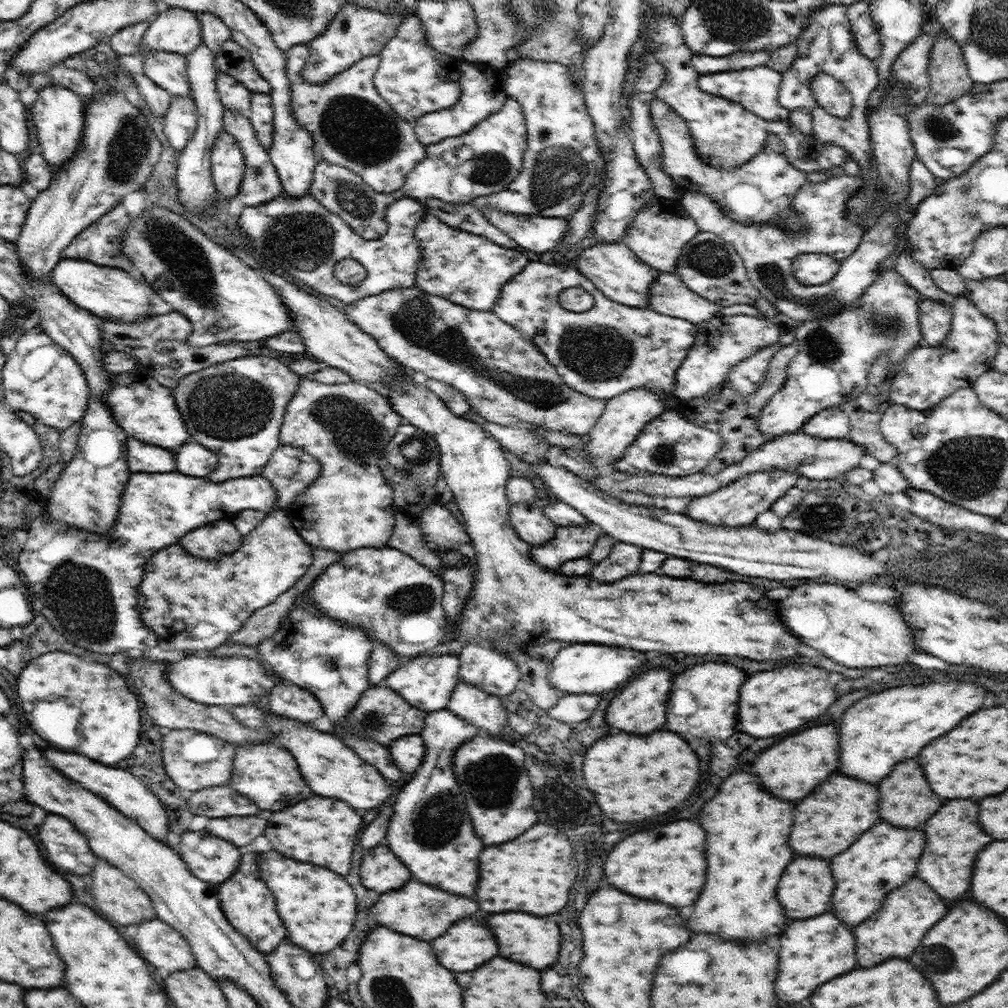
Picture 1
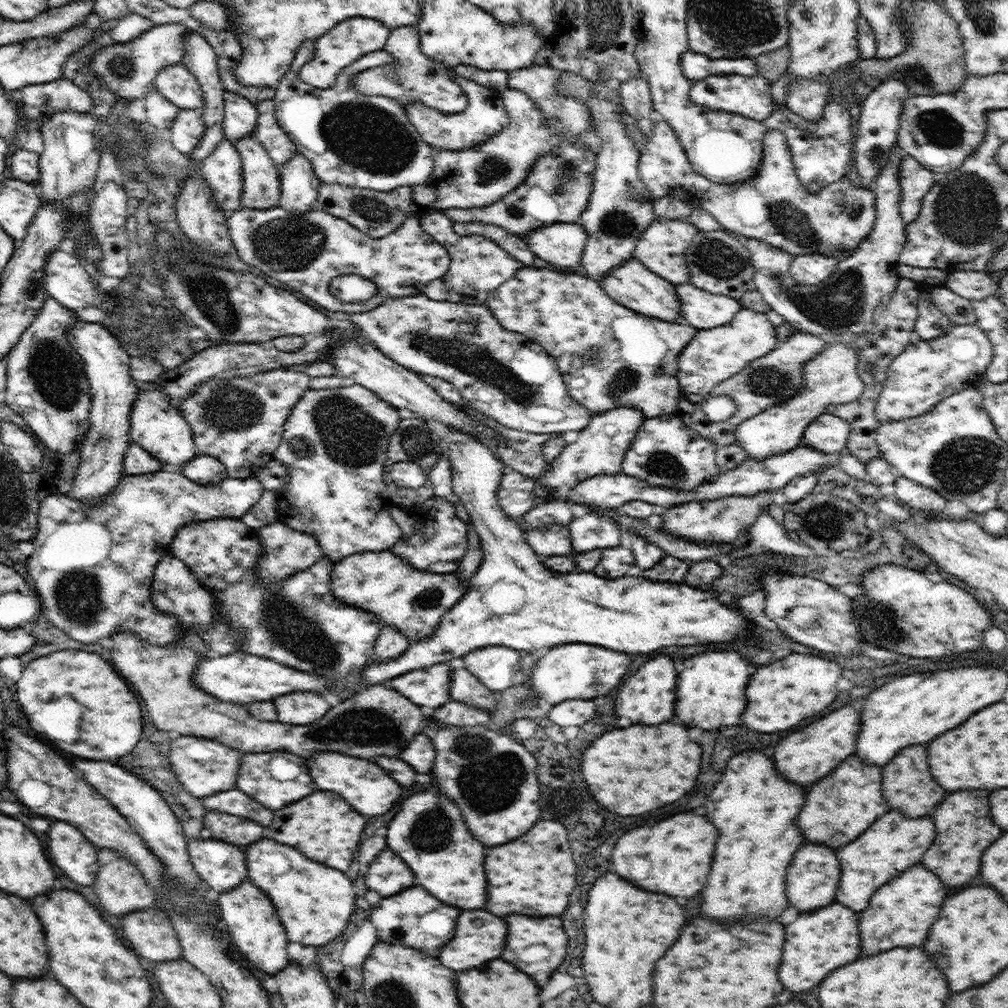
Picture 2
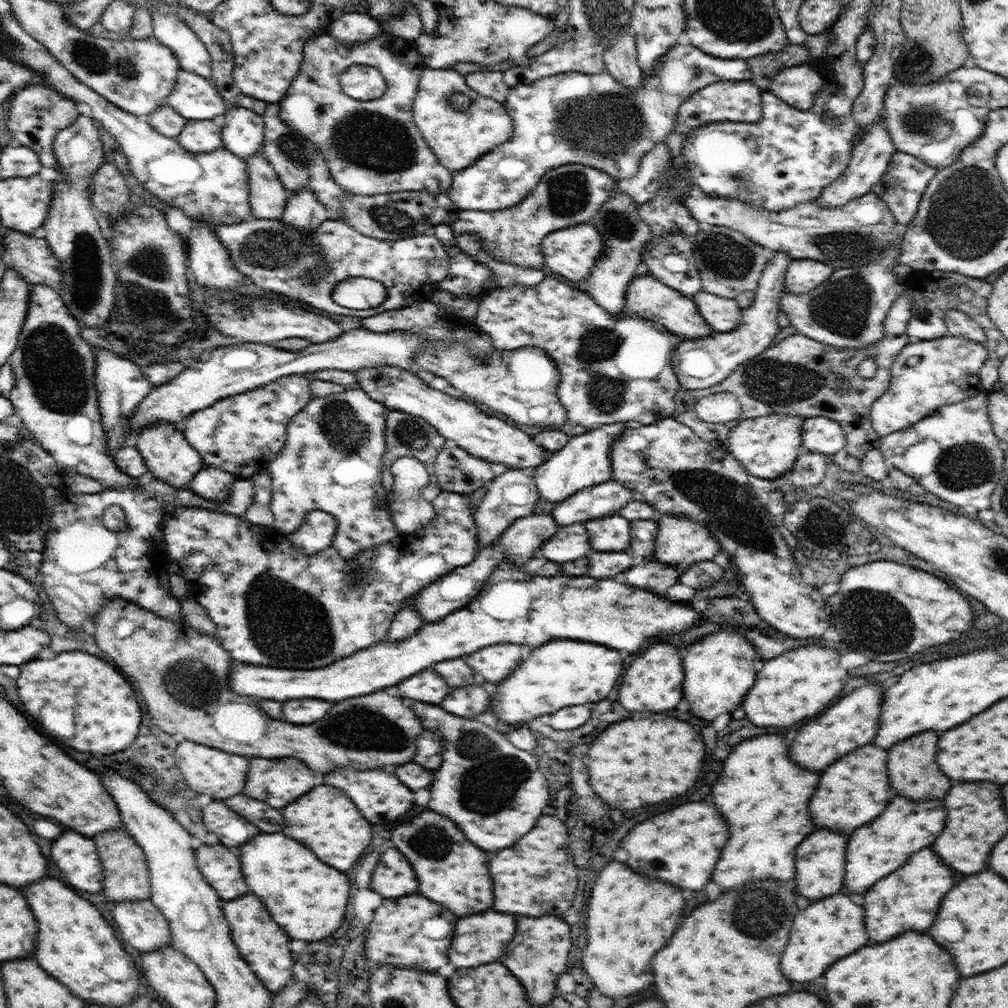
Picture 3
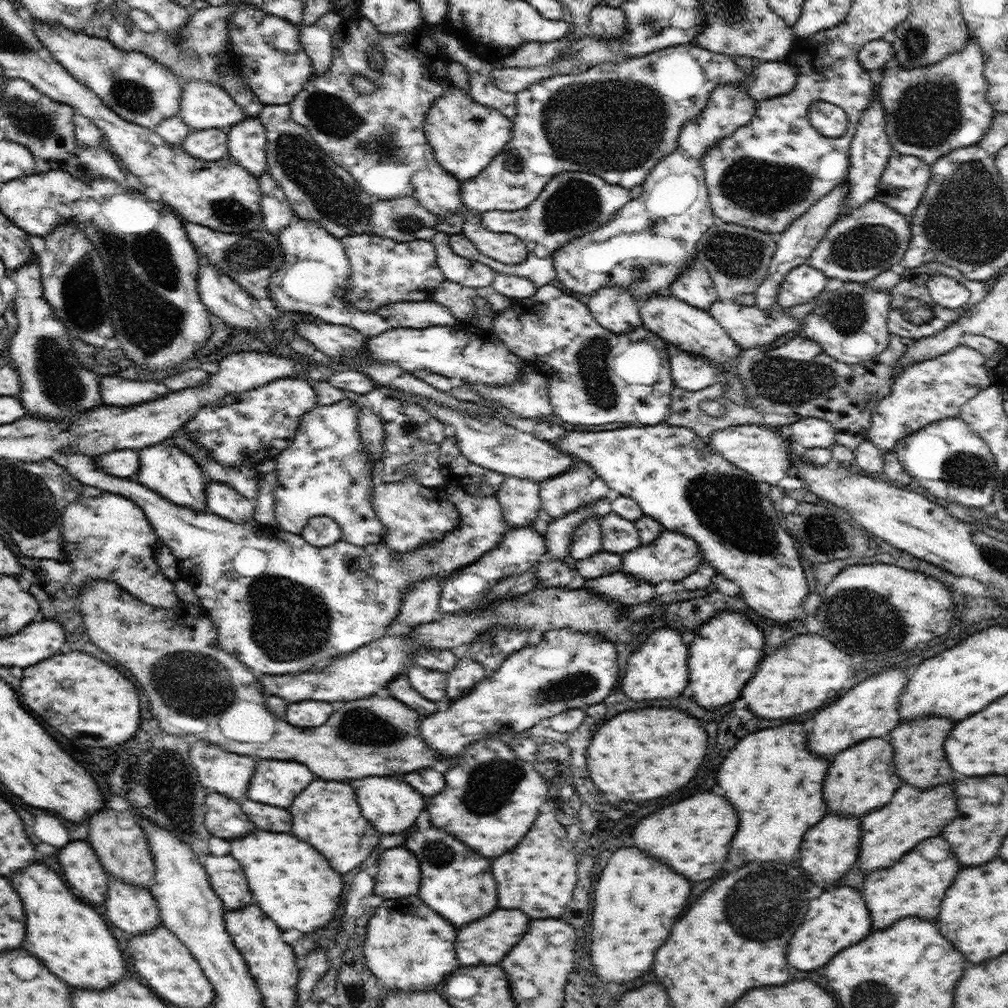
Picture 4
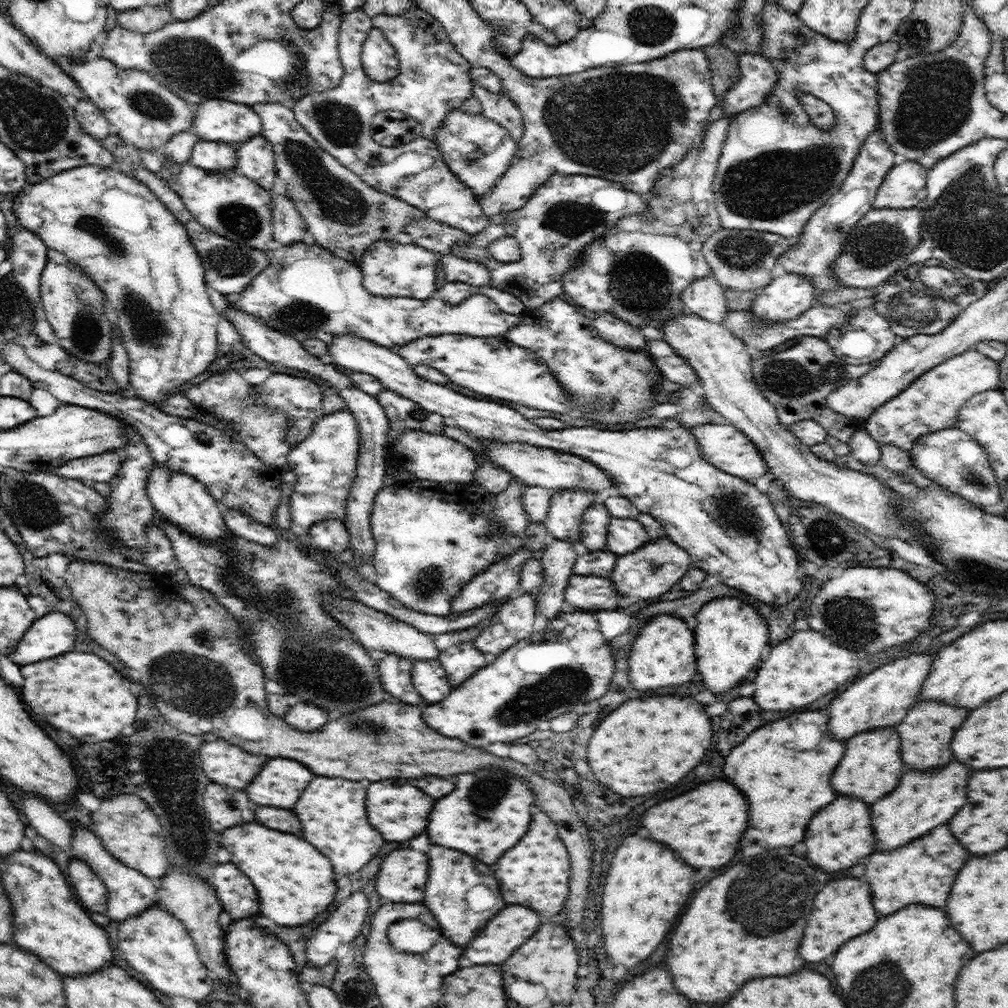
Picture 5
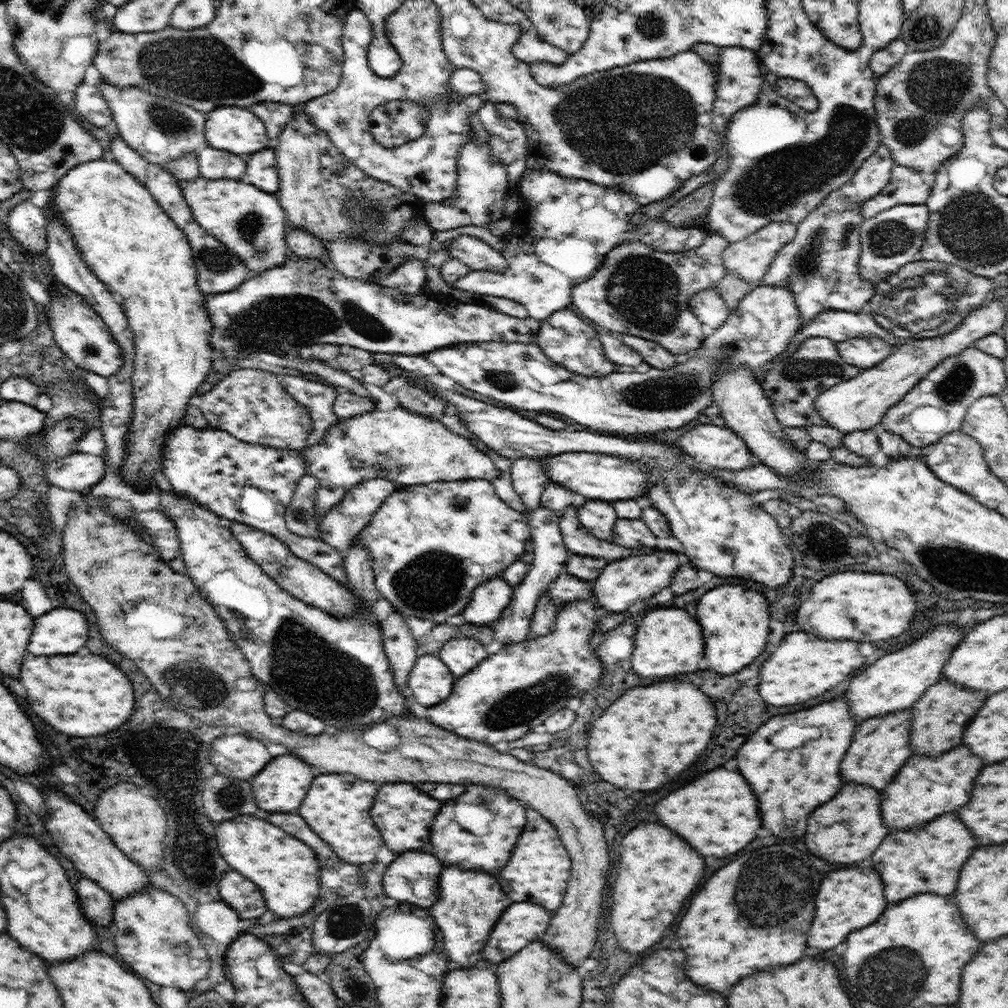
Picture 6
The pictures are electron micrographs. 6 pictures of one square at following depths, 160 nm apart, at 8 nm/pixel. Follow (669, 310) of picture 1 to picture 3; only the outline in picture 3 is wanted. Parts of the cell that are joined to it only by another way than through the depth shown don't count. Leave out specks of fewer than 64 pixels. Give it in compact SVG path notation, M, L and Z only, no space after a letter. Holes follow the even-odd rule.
M701 290L693 296L702 318L715 332L730 333L738 328L742 311L735 299L724 298Z

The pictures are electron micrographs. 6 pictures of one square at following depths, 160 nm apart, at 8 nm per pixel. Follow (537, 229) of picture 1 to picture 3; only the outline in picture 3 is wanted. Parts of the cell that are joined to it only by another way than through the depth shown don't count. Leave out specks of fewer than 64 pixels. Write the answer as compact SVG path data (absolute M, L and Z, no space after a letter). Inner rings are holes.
M590 222L563 228L562 230L554 230L548 236L545 236L541 242L545 265L552 270L553 275L559 278L562 276L572 282L578 282L589 276L595 264L601 258L601 254L605 252L605 248L607 248L605 238Z

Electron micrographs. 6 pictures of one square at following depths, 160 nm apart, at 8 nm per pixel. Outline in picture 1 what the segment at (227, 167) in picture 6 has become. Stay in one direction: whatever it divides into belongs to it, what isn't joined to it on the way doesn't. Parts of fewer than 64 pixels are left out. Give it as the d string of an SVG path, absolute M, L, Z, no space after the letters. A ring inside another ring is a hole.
M174 96L163 118L164 134L177 151L186 148L197 129L199 113L192 96Z

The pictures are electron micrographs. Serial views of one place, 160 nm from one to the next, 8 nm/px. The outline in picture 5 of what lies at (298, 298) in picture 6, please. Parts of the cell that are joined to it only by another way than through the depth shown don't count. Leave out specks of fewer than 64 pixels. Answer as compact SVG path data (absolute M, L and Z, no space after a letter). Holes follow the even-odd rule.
M301 240L294 244L284 244L271 250L269 266L259 272L242 294L234 297L231 304L248 314L259 316L268 326L294 337L296 332L312 335L314 332L326 332L332 336L353 334L364 340L375 342L384 348L394 348L408 344L423 336L439 334L469 334L472 336L502 336L524 321L522 314L508 314L485 294L473 294L456 306L449 305L438 296L418 300L401 296L376 296L363 285L361 268L350 264L347 260L334 256L327 248L323 248L314 240Z

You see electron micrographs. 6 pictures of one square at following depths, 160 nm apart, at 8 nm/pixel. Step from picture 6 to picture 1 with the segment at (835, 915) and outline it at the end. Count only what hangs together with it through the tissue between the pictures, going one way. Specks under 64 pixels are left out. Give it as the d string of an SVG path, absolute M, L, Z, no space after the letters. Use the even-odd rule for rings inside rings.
M826 912L816 918L792 922L780 936L780 966L776 980L776 994L786 1002L800 1002L812 992L846 972L856 968L856 940L852 928L848 928L838 916Z

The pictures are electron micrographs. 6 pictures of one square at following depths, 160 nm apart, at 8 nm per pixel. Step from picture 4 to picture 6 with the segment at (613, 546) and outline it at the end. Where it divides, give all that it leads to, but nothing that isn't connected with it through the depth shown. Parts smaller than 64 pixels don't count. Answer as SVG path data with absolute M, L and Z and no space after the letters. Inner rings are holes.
M619 518L613 529L612 541L616 544L641 549L652 550L657 546L656 536L650 532L650 528L640 519Z

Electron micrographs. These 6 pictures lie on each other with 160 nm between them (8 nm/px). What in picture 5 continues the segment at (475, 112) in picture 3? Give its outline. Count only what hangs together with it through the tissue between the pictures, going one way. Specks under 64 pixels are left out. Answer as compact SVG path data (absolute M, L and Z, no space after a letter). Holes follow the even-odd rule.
M454 109L442 121L435 136L443 161L450 170L459 178L474 196L488 194L502 175L509 170L513 156L518 150L518 143L510 136L506 127L500 126L495 120L484 116L482 113L473 114Z

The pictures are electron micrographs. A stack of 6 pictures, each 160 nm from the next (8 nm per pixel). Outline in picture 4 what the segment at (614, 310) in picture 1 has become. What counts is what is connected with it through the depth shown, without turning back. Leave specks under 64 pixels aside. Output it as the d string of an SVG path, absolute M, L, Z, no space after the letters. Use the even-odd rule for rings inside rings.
M548 283L538 288L528 298L513 299L513 303L494 319L491 330L496 333L497 338L508 347L510 352L517 354L523 360L530 360L542 366L542 371L546 375L549 385L548 395L550 395L550 405L554 410L554 415L559 416L564 423L575 426L580 424L582 426L600 426L620 422L623 426L632 426L635 424L638 426L654 426L667 421L668 416L670 416L670 400L672 400L672 390L676 388L676 385L674 385L673 378L671 377L671 364L665 357L666 342L662 341L654 332L651 332L644 326L636 328L628 334L614 334L596 322L586 304L583 304L579 299L572 297L570 294L564 293L564 290L560 290L560 288Z

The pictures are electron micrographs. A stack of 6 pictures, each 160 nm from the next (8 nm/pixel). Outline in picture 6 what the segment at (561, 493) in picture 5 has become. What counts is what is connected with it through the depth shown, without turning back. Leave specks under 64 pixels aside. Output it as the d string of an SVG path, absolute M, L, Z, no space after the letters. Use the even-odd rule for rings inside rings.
M571 505L571 508L567 508L567 511L561 516L560 519L560 532L564 539L564 544L570 555L588 555L594 558L604 558L606 560L620 560L622 558L628 558L629 556L638 556L648 551L654 551L658 548L654 547L652 550L648 550L644 547L641 549L628 548L614 542L601 541L597 536L587 532L580 524L579 518L577 517L576 508Z

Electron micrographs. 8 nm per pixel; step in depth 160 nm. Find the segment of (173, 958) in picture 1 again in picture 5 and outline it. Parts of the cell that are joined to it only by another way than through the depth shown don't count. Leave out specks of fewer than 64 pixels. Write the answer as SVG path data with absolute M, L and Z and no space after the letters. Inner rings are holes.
M71 825L72 844L71 852L75 858L79 858L88 864L88 867L98 875L102 883L106 885L109 892L107 904L108 917L112 922L122 924L127 918L140 914L143 910L149 909L157 902L157 888L152 885L152 880L134 870L124 866L121 860L118 860L104 846L102 839L92 830L91 827Z

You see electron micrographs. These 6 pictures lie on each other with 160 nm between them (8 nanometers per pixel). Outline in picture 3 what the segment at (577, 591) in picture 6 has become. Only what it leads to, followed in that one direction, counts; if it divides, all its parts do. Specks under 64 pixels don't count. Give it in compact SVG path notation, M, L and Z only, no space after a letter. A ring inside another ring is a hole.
M652 560L646 561L646 564L632 565L628 572L624 572L624 576L630 586L638 586L646 592L664 594L672 584L676 584L680 576L677 568L678 566Z

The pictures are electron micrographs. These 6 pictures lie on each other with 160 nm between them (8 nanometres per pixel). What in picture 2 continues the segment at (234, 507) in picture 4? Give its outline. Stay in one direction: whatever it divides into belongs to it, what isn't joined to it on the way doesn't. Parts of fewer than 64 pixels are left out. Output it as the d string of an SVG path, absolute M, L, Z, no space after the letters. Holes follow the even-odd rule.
M198 454L179 471L192 482L202 486L214 486L227 477L227 470L222 462L206 454Z

